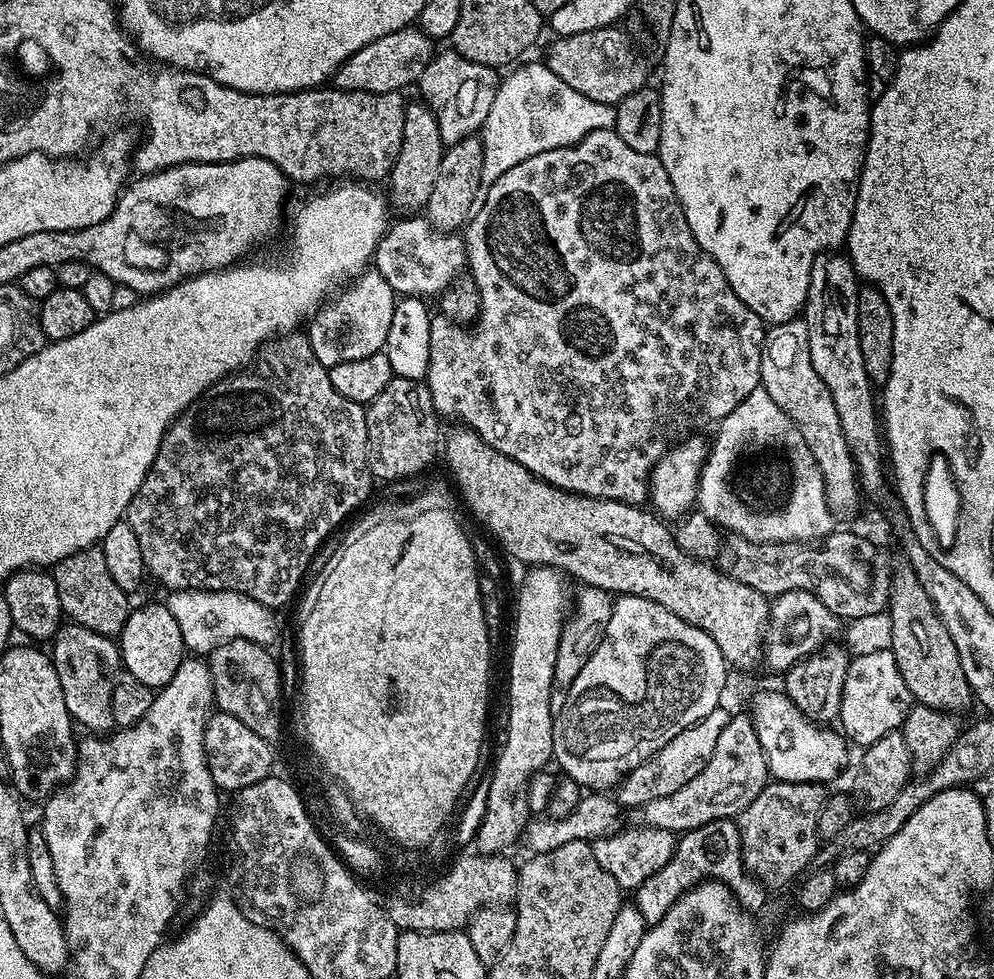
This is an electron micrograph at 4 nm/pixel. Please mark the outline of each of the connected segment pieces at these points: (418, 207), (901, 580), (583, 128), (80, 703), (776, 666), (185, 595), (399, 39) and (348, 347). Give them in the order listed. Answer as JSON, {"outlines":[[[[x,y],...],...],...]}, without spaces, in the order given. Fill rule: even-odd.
{"outlines":[[[[423,102],[405,103],[404,121],[402,122],[402,146],[386,184],[392,187],[390,204],[393,209],[401,208],[401,213],[416,214],[427,209],[428,199],[434,190],[434,182],[438,182],[438,166],[444,157],[446,145],[442,142],[442,134],[438,130],[438,122],[432,109]]],[[[897,554],[891,557],[890,575],[892,581],[886,609],[893,623],[890,650],[894,654],[894,662],[898,662],[902,682],[906,682],[906,690],[910,690],[917,704],[961,714],[974,704],[974,697],[970,682],[966,682],[966,674],[962,674],[962,662],[958,658],[958,646],[954,646],[954,638],[950,638],[926,590],[922,590],[922,582],[918,582],[918,574],[914,574],[907,556]]],[[[547,63],[523,64],[516,66],[521,68],[513,67],[513,72],[501,79],[500,87],[496,89],[494,106],[490,106],[490,114],[482,129],[482,182],[485,186],[502,178],[502,174],[518,166],[518,162],[526,162],[526,158],[542,154],[545,146],[569,148],[588,132],[612,128],[616,122],[613,105],[585,100],[578,90],[574,90],[574,86],[566,86],[558,74],[550,71]]],[[[61,623],[50,644],[52,665],[62,682],[66,710],[73,721],[92,734],[108,734],[114,728],[110,702],[114,699],[114,682],[122,671],[120,645],[111,636],[103,636],[81,624]]],[[[790,590],[786,594],[775,597],[770,604],[770,615],[766,620],[766,639],[764,641],[763,663],[777,674],[783,674],[794,667],[805,656],[812,656],[829,642],[841,635],[842,621],[835,616],[814,594],[806,590]]],[[[189,590],[167,593],[166,603],[170,614],[178,621],[178,630],[182,630],[182,642],[192,654],[211,654],[220,644],[231,640],[245,640],[265,646],[272,646],[276,640],[276,616],[271,608],[254,602],[248,593],[239,590],[230,592],[205,592]]],[[[409,26],[386,34],[350,54],[346,62],[337,70],[334,77],[335,87],[343,92],[400,92],[417,83],[434,55],[434,42],[419,27]]],[[[375,270],[361,272],[335,299],[325,303],[311,317],[306,335],[314,350],[314,358],[318,358],[323,368],[330,369],[338,362],[370,358],[370,354],[384,351],[386,334],[390,334],[390,318],[394,318],[397,299],[397,293],[392,291],[390,282],[386,282],[382,274]]]]}

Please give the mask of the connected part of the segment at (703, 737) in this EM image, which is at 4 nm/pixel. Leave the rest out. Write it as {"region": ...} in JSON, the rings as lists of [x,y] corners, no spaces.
{"region":[[[727,707],[715,708],[706,718],[702,718],[697,724],[691,724],[682,734],[670,738],[666,746],[662,746],[646,762],[642,762],[634,770],[630,770],[628,775],[620,781],[614,792],[614,799],[625,809],[643,809],[645,804],[654,802],[654,798],[666,798],[666,794],[674,794],[681,786],[686,786],[706,762],[710,762],[710,754],[714,754],[714,746],[718,746],[718,734],[726,730],[730,719],[730,712]]]}

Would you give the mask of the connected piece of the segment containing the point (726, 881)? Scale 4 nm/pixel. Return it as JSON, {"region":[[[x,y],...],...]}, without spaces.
{"region":[[[735,819],[715,820],[683,833],[676,841],[670,862],[666,862],[662,870],[650,874],[650,878],[634,890],[636,909],[646,922],[660,920],[677,898],[705,880],[720,881],[731,890],[740,906],[753,914],[759,914],[768,900],[769,889],[746,870],[740,849],[740,830]]]}

